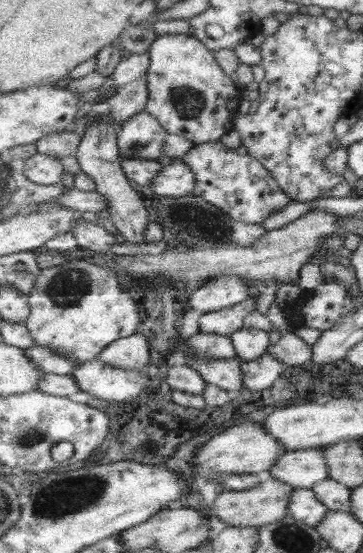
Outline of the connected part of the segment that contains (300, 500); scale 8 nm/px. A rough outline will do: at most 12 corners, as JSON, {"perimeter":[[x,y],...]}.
{"perimeter":[[300,488],[290,499],[291,516],[318,527],[330,508],[312,488]]}

